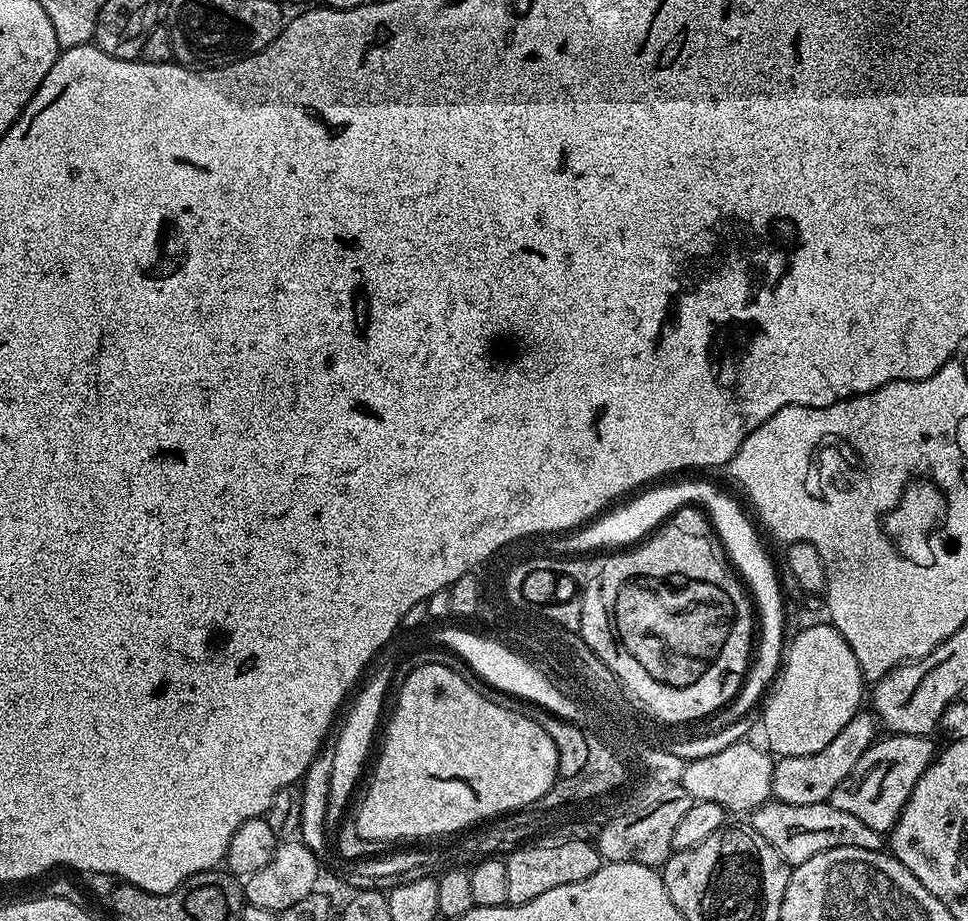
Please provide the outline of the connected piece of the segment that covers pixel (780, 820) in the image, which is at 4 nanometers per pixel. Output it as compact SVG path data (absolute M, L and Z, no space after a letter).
M769 798L761 808L755 808L750 813L750 827L778 854L789 866L795 866L814 858L814 854L822 854L835 848L865 848L881 851L886 840L878 830L870 830L866 822L854 818L854 814L846 814L846 810L838 810L830 802L811 804L810 806L794 806L775 798Z

